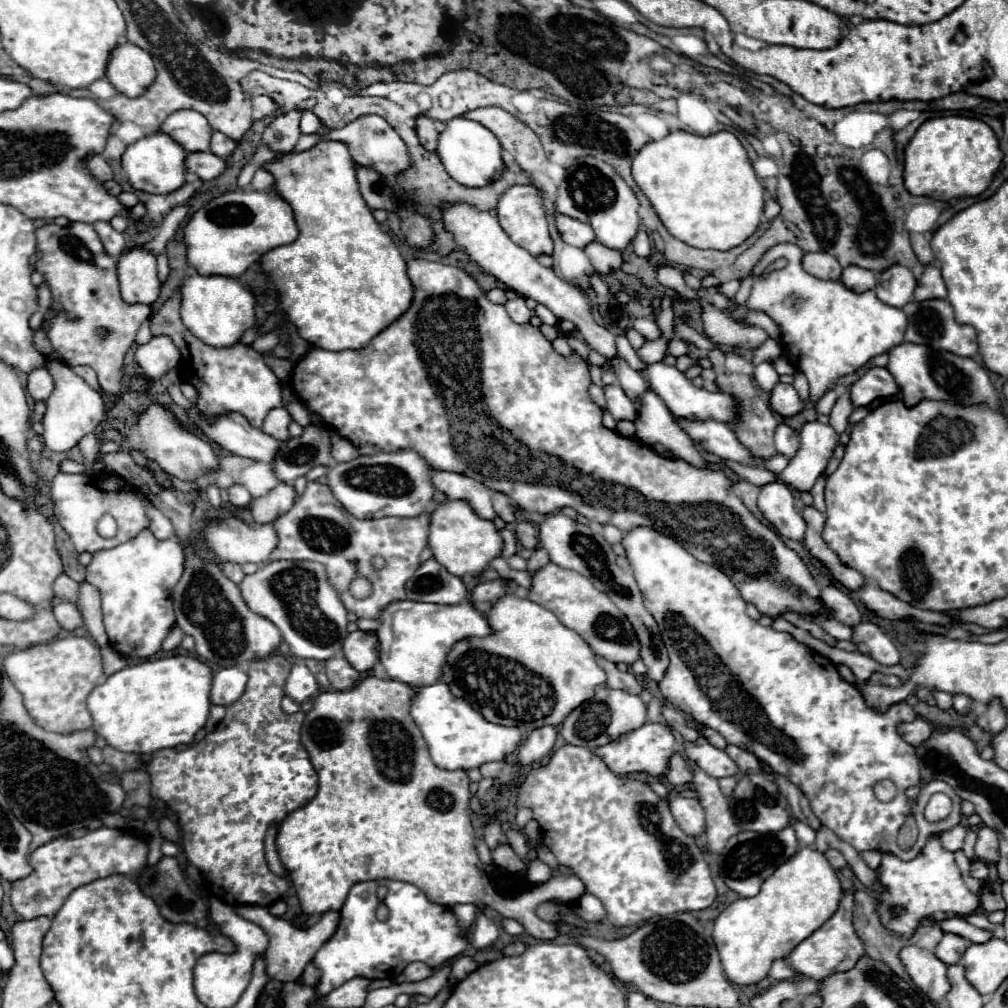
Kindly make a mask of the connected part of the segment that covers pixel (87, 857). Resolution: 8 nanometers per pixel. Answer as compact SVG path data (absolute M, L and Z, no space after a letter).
M101 827L89 831L79 839L59 837L55 841L49 841L47 845L37 847L31 853L31 865L33 865L33 873L13 883L13 891L11 891L13 909L23 919L41 917L41 915L53 919L55 913L61 909L63 901L69 897L69 893L75 891L77 887L115 873L137 877L147 865L147 843L145 839L131 835L127 831Z

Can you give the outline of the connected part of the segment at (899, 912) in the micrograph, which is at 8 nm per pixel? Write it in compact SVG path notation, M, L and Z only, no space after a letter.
M931 837L923 851L907 863L897 859L895 855L885 853L879 867L879 881L887 889L887 893L881 895L881 901L877 905L881 923L891 931L901 933L903 937L911 937L921 919L931 917L933 913L941 911L965 917L979 907L979 897L967 889L953 853L943 849L937 837Z

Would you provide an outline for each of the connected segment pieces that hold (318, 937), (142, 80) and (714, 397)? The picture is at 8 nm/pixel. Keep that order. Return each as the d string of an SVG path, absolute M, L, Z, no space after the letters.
M239 905L237 913L241 917L245 917L247 921L253 921L257 925L261 925L265 929L265 933L269 935L269 949L265 951L265 963L267 963L267 973L271 979L277 979L281 983L285 981L297 981L305 969L307 963L313 961L315 953L319 951L319 945L323 945L323 941L327 941L327 937L331 937L331 933L335 933L337 925L339 925L339 913L337 911L329 911L325 913L313 927L309 929L297 929L293 927L289 921L275 917L269 913L267 907L257 907L257 905Z
M121 41L109 53L105 75L119 93L139 97L145 93L147 85L155 81L155 65L147 51L129 41Z
M653 363L647 365L645 369L639 371L641 377L647 381L649 389L655 391L661 401L669 407L669 411L677 417L691 417L691 419L715 419L715 421L723 421L729 423L733 419L733 413L737 411L737 403L731 395L727 393L711 393L707 389L697 389L677 367L665 365L665 363Z

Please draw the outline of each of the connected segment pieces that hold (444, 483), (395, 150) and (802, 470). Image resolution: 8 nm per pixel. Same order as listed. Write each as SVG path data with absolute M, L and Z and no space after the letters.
M435 471L435 487L443 491L449 499L461 499L471 505L471 509L481 517L481 519L495 519L495 511L491 507L491 491L461 473L447 473L447 471Z
M363 115L351 123L347 123L345 127L341 129L333 129L331 133L319 137L317 133L313 135L303 135L297 143L297 149L295 151L303 151L303 149L309 149L311 145L315 145L317 141L321 139L335 139L335 141L343 141L349 145L349 151L351 151L351 157L357 165L363 165L363 167L369 167L373 171L377 171L381 177L387 177L387 179L397 179L397 175L401 175L403 171L411 169L413 161L411 161L411 155L407 151L407 145L405 141L399 137L399 133L379 115Z
M809 421L801 427L801 445L787 469L781 473L783 483L797 491L809 491L819 475L823 475L839 435L831 425L821 421Z

